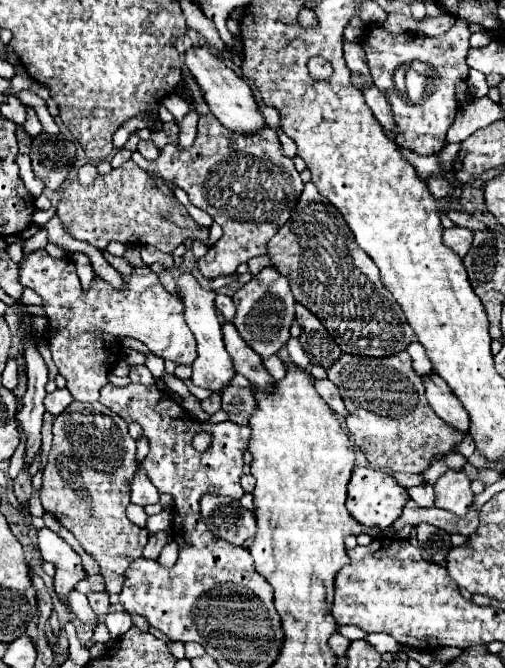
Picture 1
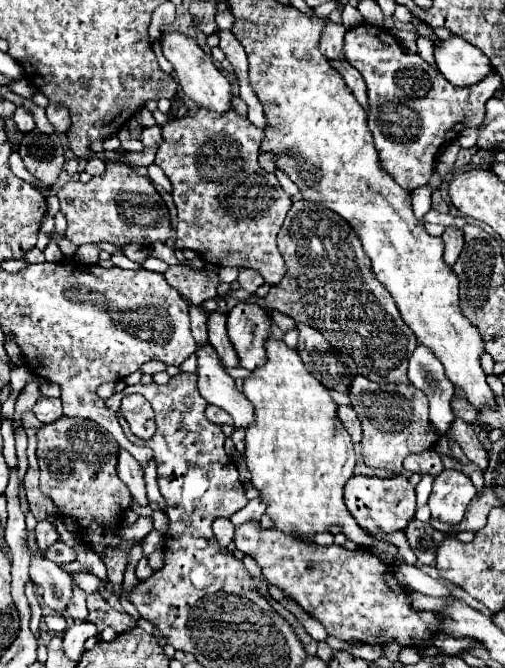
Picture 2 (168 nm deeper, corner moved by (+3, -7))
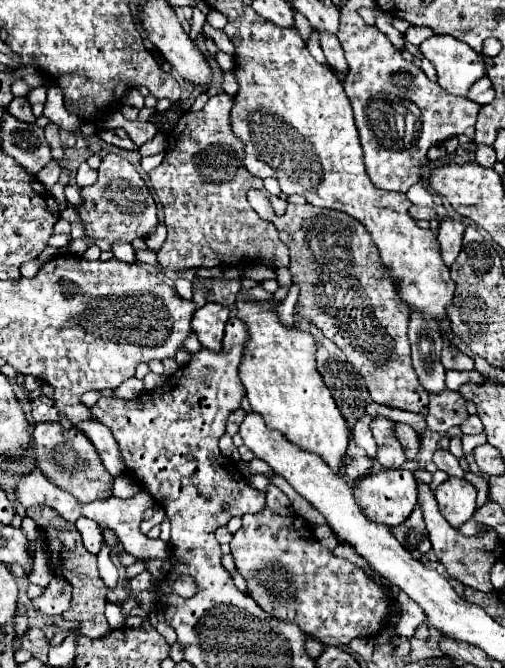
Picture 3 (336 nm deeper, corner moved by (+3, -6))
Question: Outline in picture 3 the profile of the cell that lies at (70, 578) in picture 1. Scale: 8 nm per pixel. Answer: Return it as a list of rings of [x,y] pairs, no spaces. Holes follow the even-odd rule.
[[[105,602],[105,618],[109,622],[111,628],[121,628],[123,626],[123,618],[121,618],[121,608],[113,602]]]

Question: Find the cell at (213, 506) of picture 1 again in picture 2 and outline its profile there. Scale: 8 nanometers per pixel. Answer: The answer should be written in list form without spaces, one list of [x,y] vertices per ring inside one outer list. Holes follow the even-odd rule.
[[[217,519],[213,523],[213,533],[217,537],[217,541],[221,543],[221,547],[227,547],[229,543],[233,543],[233,537],[235,537],[235,527],[229,519]]]

